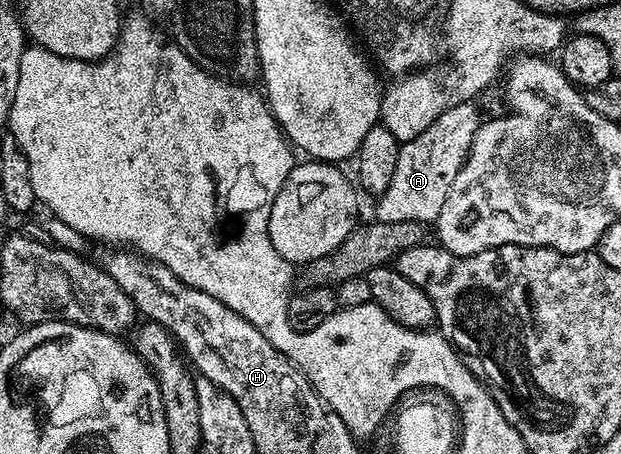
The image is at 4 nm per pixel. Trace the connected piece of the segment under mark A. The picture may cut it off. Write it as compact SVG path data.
M473 100L454 101L438 116L435 124L427 128L427 132L419 132L419 136L410 142L401 143L391 184L387 184L385 193L376 199L376 221L436 223L439 212L443 212L443 200L447 200L451 184L455 184L455 176L459 176L459 168L463 168L475 140L475 132L483 121L477 104Z

